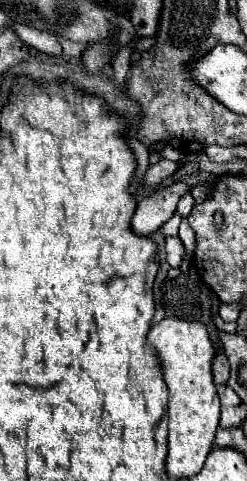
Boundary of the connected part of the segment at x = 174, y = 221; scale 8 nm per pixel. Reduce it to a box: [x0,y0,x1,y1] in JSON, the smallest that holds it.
[160,213,182,237]

